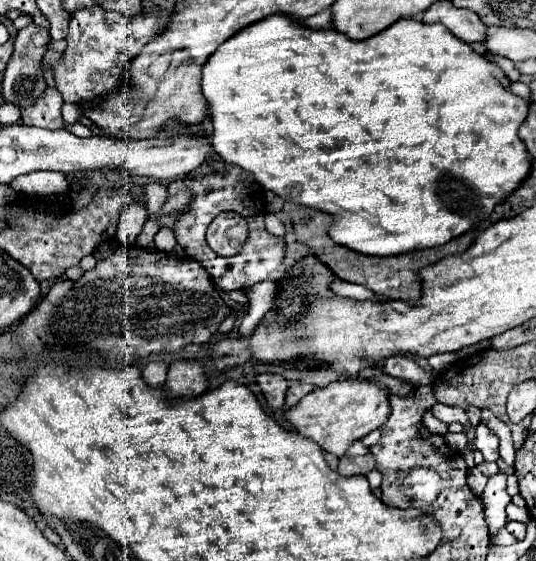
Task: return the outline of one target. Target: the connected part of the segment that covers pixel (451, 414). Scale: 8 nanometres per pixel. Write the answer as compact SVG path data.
M435 403L433 407L431 407L431 411L433 411L433 415L437 417L437 419L441 419L443 423L461 423L463 427L465 427L465 433L469 433L471 429L473 429L473 425L469 423L469 419L467 419L467 415L465 415L465 411L463 409L457 409L457 407L449 407L449 405L441 405L441 403Z

